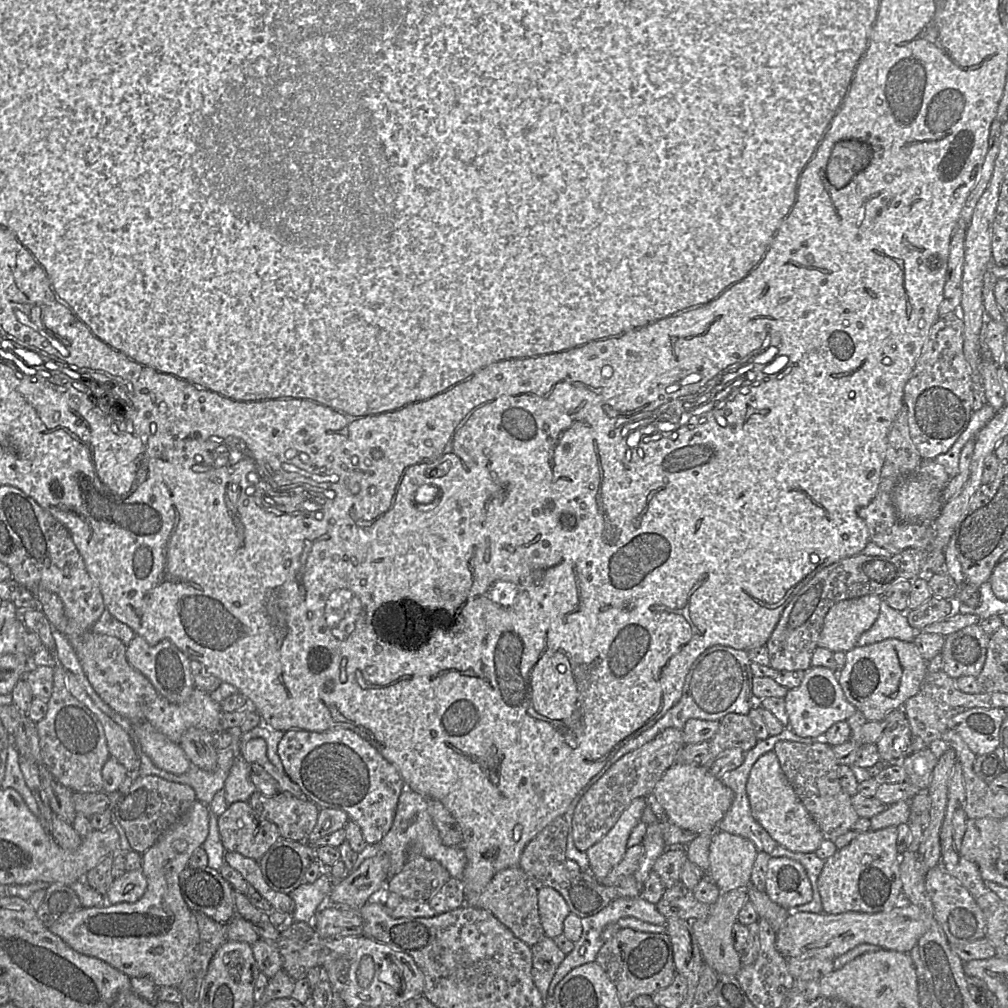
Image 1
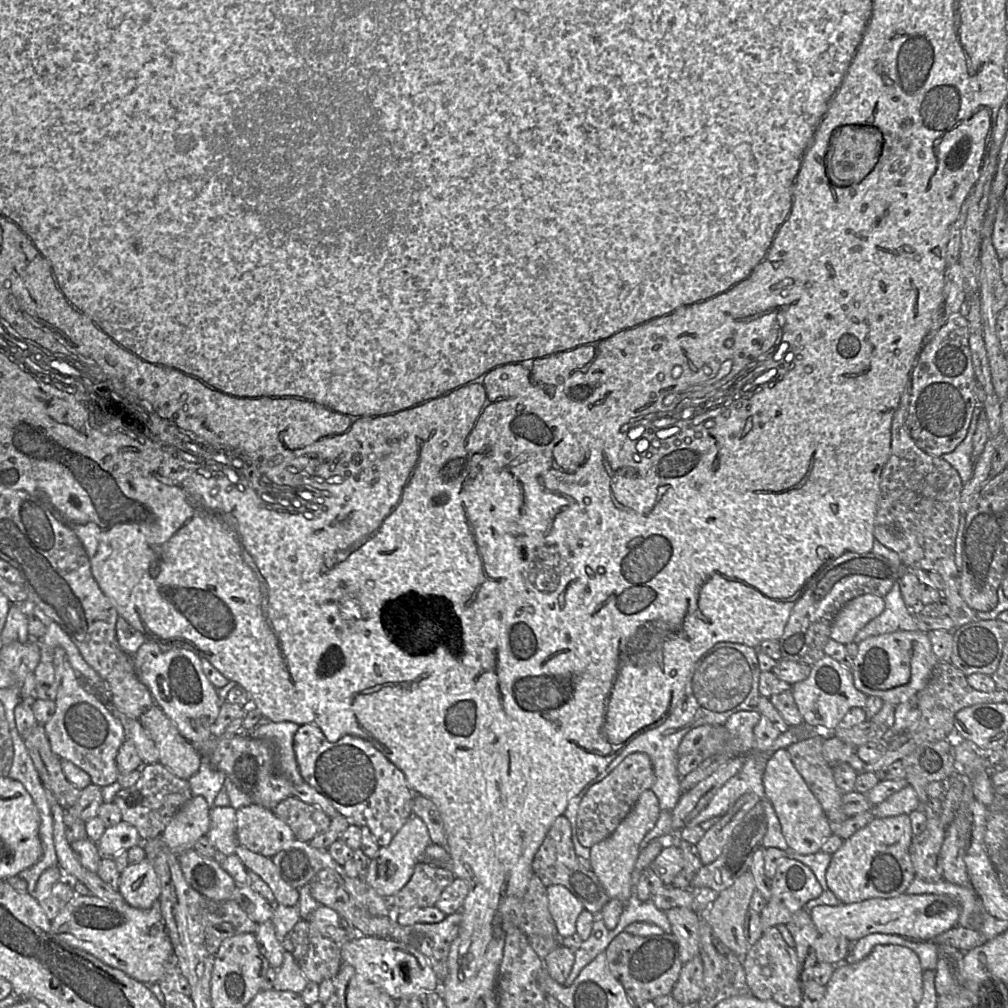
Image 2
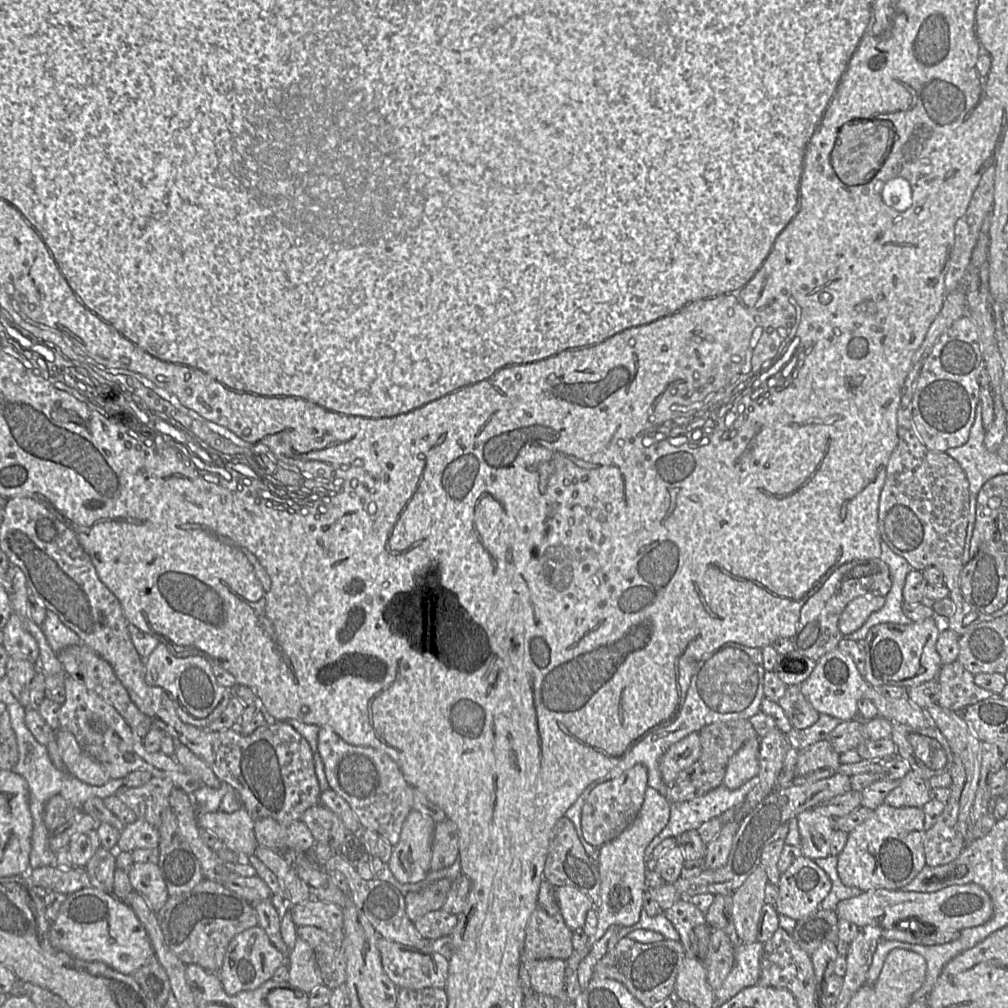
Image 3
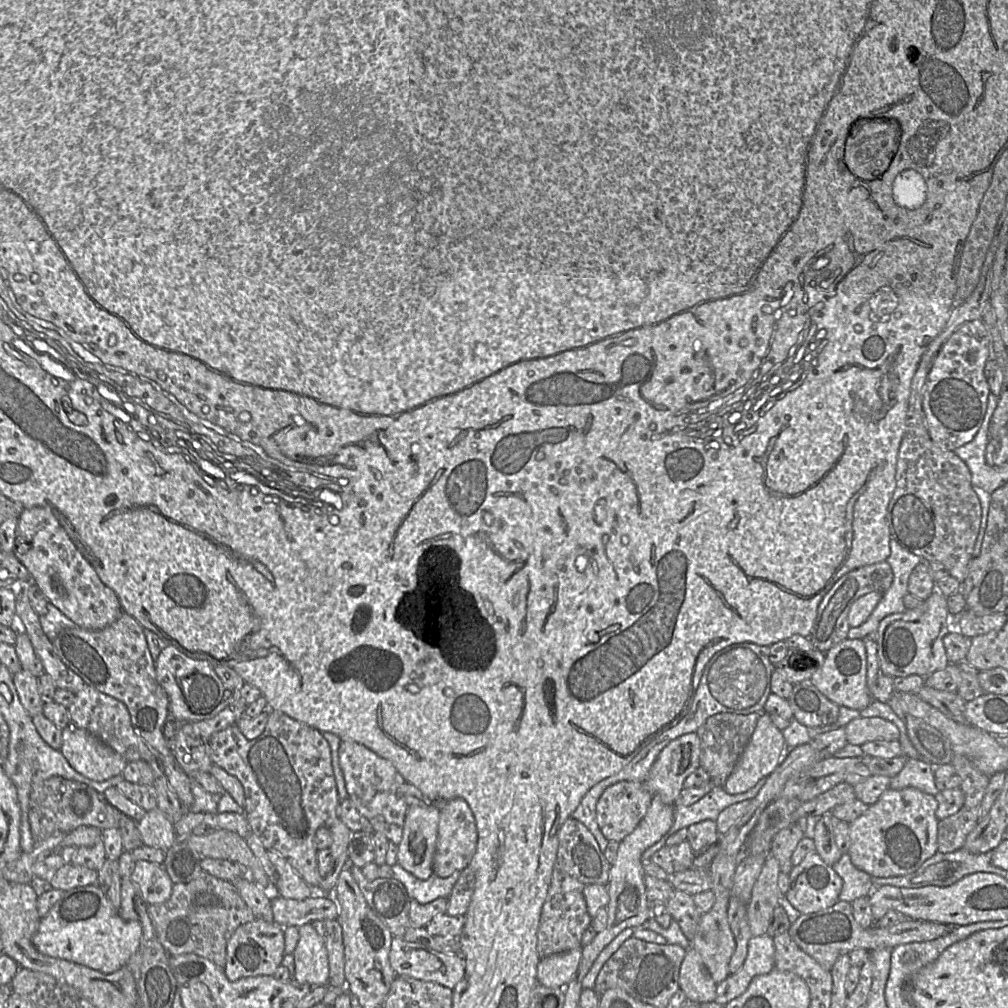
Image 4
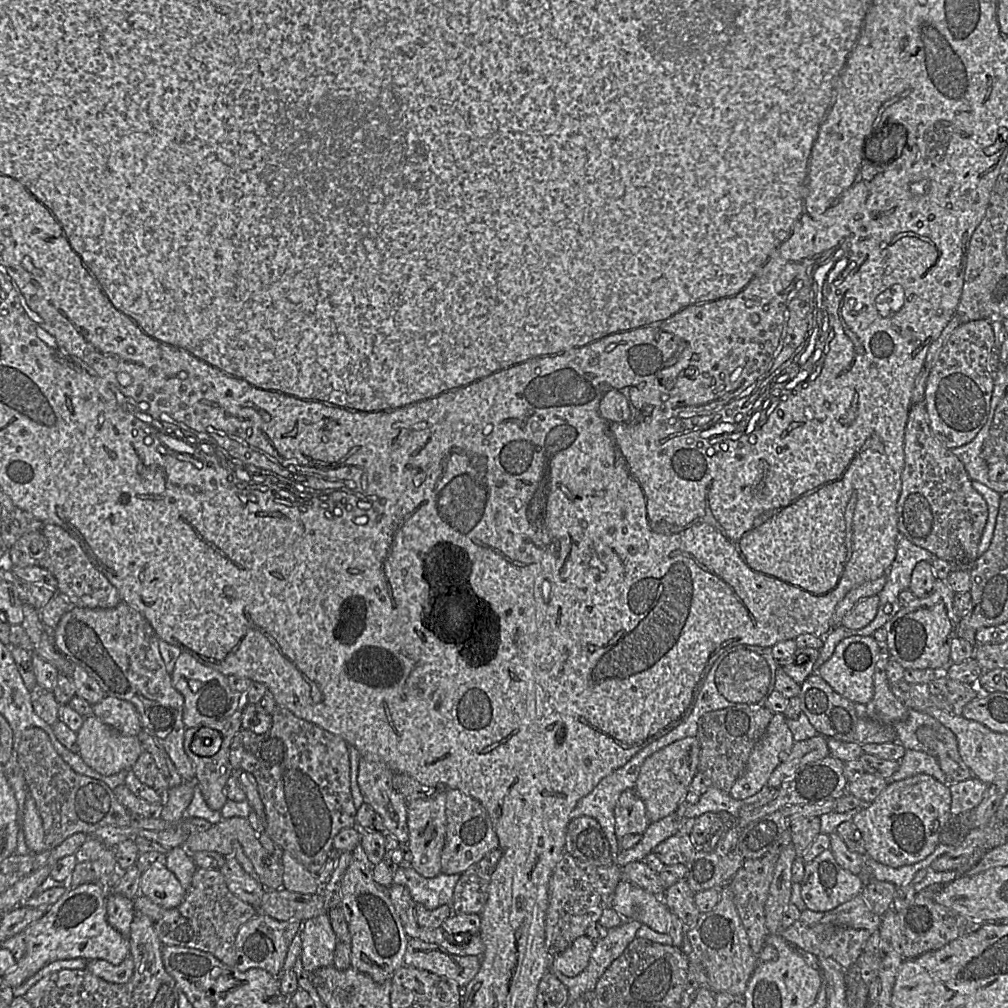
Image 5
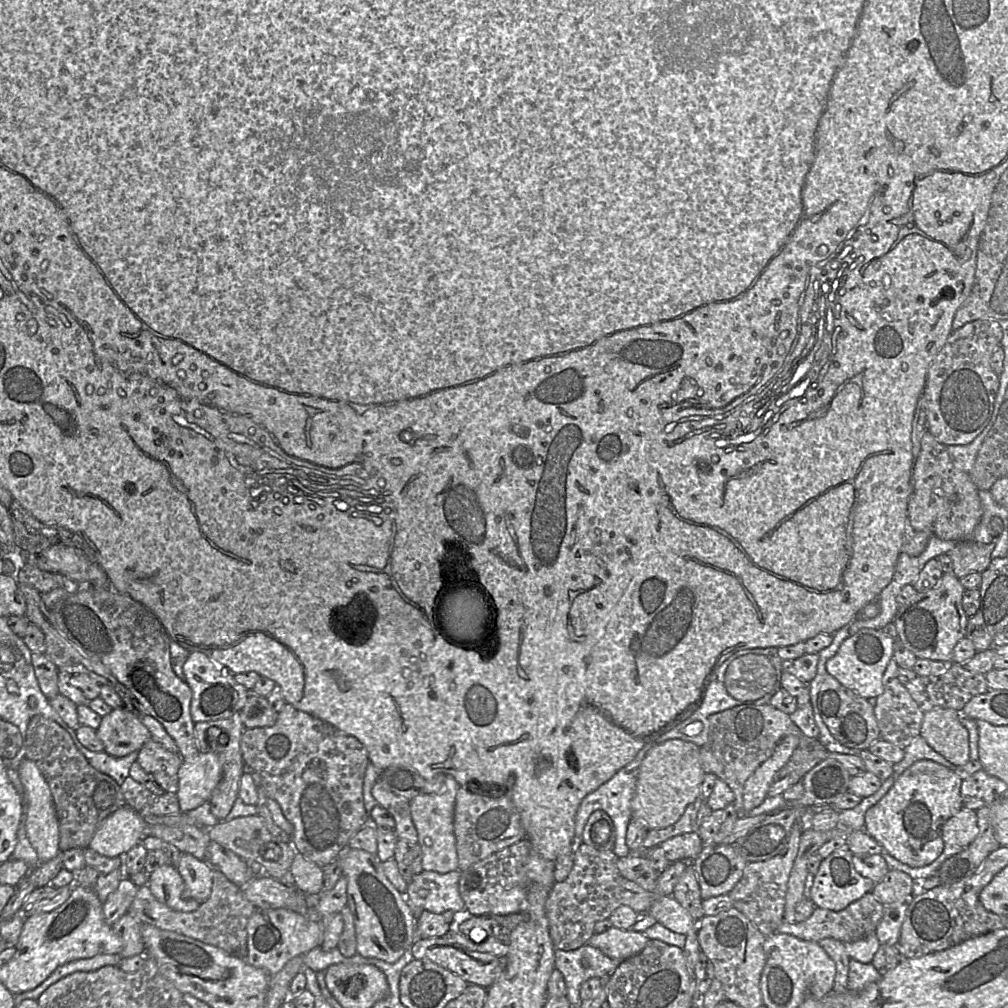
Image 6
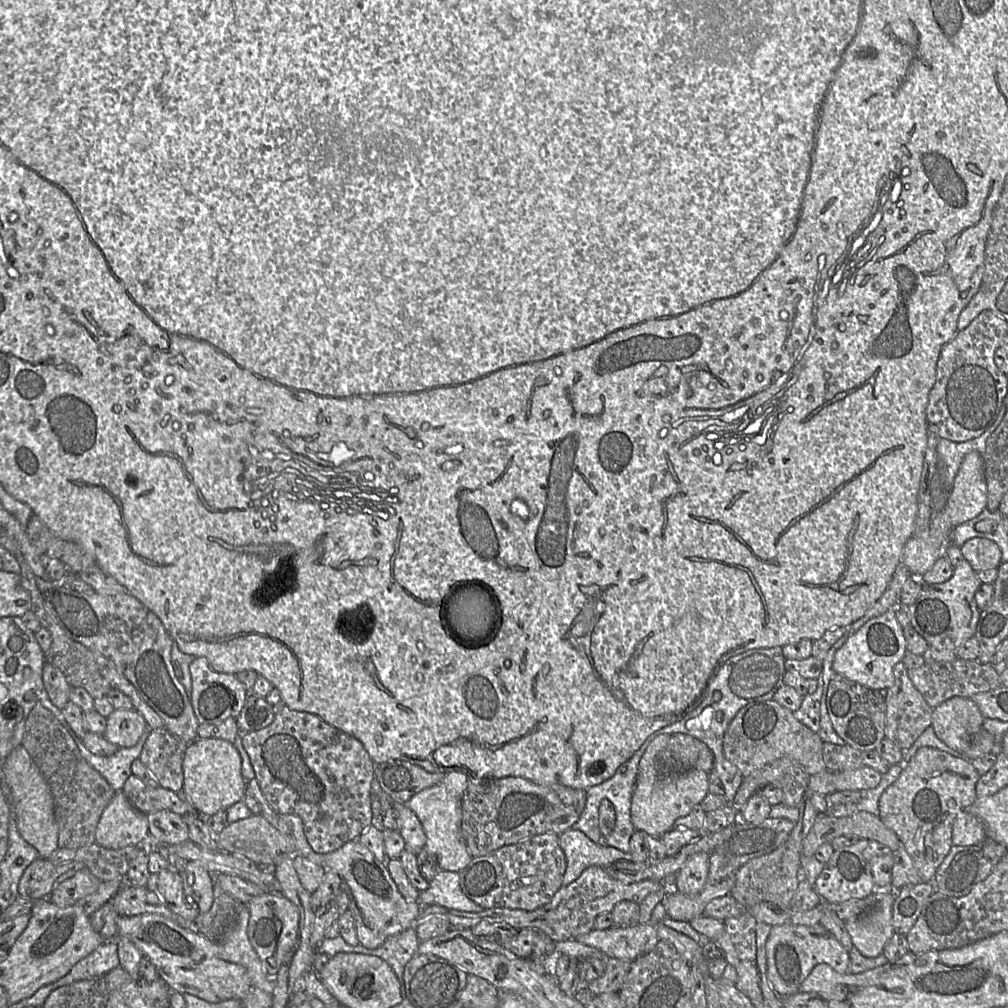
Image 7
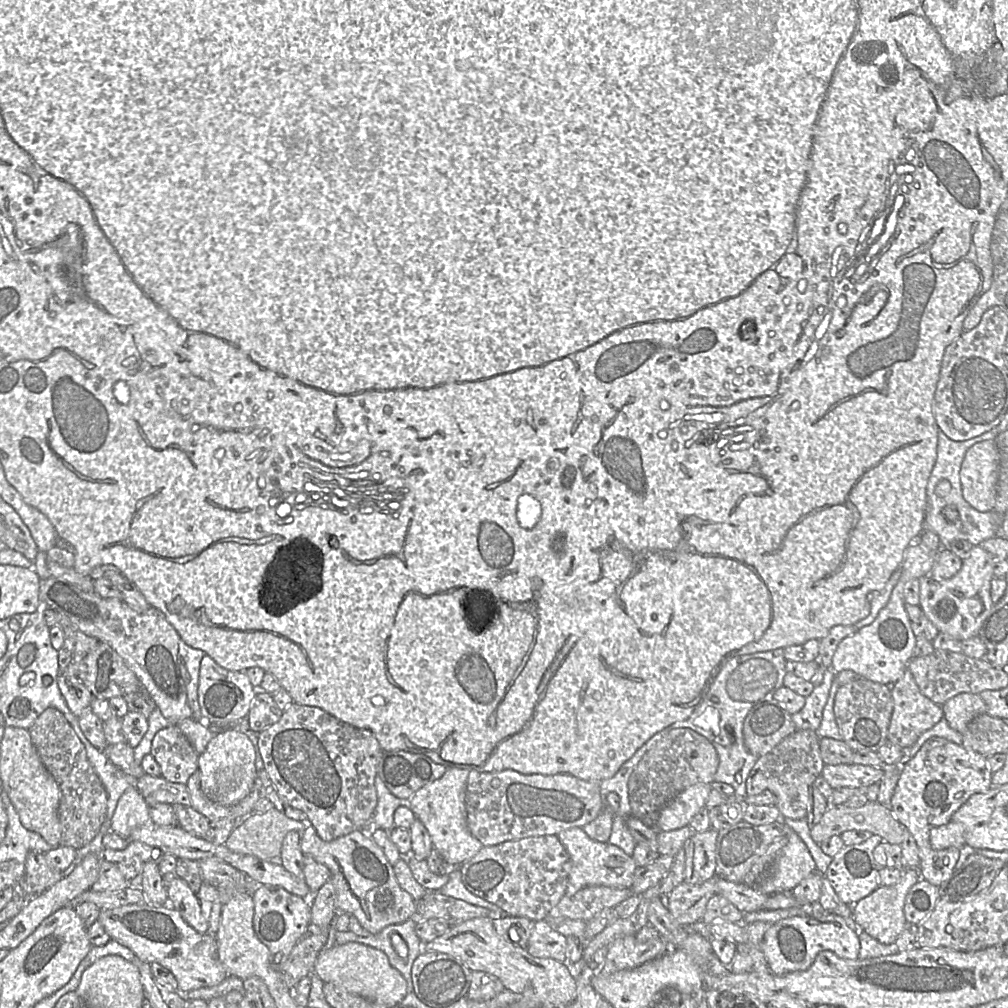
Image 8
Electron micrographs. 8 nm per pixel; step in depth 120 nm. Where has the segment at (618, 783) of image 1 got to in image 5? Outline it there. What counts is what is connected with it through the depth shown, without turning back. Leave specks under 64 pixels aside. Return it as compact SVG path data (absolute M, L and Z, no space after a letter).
M635 788L624 791L615 806L615 834L618 839L626 835L643 835L650 822L646 808Z

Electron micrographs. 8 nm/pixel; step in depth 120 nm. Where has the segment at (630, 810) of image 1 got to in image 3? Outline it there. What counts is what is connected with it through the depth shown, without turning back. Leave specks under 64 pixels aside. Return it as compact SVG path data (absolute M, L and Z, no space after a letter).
M647 787L644 801L632 823L615 839L598 848L597 866L600 874L600 894L597 906L597 930L582 950L574 951L568 966L577 970L580 962L587 956L595 942L601 939L612 925L632 926L636 924L643 910L643 893L646 885L646 848L667 825L670 818L671 802L652 787Z

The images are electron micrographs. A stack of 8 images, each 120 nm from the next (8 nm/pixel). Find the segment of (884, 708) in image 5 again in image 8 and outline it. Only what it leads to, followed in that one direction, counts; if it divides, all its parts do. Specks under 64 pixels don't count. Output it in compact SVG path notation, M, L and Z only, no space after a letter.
M908 668L891 686L893 712L887 739L904 750L943 718L942 705L924 696Z

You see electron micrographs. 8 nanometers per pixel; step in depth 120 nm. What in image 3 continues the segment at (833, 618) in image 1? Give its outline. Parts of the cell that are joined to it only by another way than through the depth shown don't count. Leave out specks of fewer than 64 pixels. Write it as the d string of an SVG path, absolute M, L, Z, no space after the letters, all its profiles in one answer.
M864 595L850 601L840 615L838 627L843 636L849 635L862 627L872 613L881 609L885 597Z

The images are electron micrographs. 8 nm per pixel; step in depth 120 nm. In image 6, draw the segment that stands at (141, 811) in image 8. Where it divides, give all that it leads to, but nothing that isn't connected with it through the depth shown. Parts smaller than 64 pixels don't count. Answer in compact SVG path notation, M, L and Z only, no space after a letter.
M126 805L101 822L89 848L101 855L116 857L141 843L148 835L149 826L143 816Z

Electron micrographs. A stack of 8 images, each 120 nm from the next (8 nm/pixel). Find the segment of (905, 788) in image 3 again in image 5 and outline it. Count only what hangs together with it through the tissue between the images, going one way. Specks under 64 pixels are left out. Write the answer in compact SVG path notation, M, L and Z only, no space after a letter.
M907 749L899 761L897 771L885 780L888 782L896 782L916 774L927 774L943 784L947 776L947 774L941 770L934 754L926 751Z

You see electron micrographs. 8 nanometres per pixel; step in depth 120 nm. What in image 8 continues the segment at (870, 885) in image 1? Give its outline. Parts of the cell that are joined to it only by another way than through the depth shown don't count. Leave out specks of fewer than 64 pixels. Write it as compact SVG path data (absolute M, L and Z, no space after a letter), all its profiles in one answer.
M941 737L930 738L913 757L905 758L888 807L893 817L903 824L915 839L919 851L919 873L922 879L938 887L951 875L959 859L959 849L951 847L934 850L930 845L930 831L933 827L947 824L953 813L971 795L988 791L991 788L992 774L988 768L987 757Z

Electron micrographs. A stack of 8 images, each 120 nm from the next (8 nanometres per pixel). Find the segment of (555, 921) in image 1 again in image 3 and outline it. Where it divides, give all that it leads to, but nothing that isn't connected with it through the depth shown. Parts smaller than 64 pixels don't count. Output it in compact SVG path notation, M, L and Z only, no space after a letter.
M570 886L555 887L555 897L566 925L573 932L583 928L588 911L594 908L591 898Z

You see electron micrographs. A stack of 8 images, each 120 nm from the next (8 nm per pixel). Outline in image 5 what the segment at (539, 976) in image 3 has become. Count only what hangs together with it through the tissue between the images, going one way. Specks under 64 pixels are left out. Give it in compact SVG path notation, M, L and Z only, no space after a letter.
M586 935L580 936L560 954L552 956L550 969L554 969L567 977L575 977L588 965L594 940Z

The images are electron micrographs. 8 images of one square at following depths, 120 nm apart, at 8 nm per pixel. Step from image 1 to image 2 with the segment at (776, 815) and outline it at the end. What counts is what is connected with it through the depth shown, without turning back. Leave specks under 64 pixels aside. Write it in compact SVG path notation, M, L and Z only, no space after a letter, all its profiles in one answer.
M778 749L768 758L762 783L765 797L774 808L788 847L801 855L821 851L823 843L832 834L831 823L821 804L793 765L786 749Z

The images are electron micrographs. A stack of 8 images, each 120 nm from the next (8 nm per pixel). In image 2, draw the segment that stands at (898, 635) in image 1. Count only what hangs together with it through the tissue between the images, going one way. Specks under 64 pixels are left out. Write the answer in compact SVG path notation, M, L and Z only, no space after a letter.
M899 581L884 596L883 612L868 622L854 637L853 642L859 644L871 636L897 631L918 630L912 609L908 608L900 592Z

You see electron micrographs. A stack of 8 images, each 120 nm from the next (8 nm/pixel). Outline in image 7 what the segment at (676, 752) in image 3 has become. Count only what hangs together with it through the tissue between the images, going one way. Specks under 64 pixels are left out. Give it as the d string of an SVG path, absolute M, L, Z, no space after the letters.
M660 735L647 747L638 765L638 775L631 799L631 821L635 830L650 836L661 837L669 832L674 822L688 815L691 810L704 800L708 791L708 773L702 770L659 773L657 756L669 742L669 735Z

